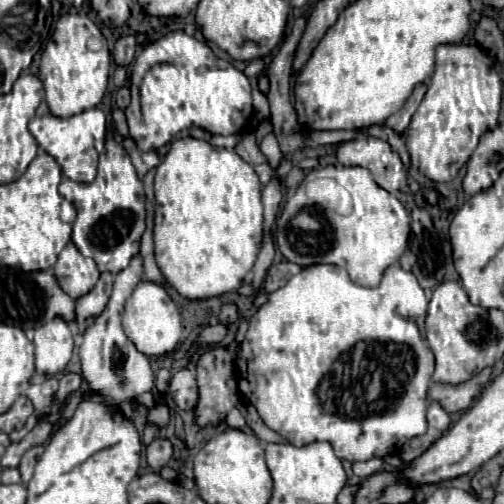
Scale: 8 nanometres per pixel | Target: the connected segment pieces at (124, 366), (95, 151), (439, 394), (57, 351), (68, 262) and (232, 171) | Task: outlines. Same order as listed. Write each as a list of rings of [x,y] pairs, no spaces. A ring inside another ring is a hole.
[[[135,254],[129,262],[129,266],[125,270],[121,270],[115,276],[115,284],[113,284],[113,294],[105,306],[105,310],[101,312],[101,316],[87,328],[85,338],[101,338],[101,346],[99,346],[99,354],[101,354],[101,366],[99,368],[83,368],[83,376],[87,380],[87,384],[97,392],[103,394],[109,402],[109,406],[117,406],[125,400],[133,400],[137,394],[143,392],[151,392],[155,386],[155,376],[151,372],[151,364],[149,358],[145,354],[141,354],[133,342],[129,342],[129,338],[125,336],[123,328],[121,328],[121,316],[119,312],[123,310],[125,300],[129,298],[129,294],[135,290],[135,286],[143,280],[143,258],[141,254]],[[87,334],[97,334],[97,336],[87,336]]]
[[[95,107],[71,118],[57,118],[53,114],[33,118],[29,122],[29,132],[35,136],[37,144],[59,162],[65,178],[73,182],[93,182],[97,174],[99,155],[104,149],[107,136],[107,119],[101,109]]]
[[[485,368],[479,374],[475,374],[471,380],[461,384],[431,384],[429,398],[441,402],[441,406],[449,410],[449,414],[467,410],[491,380],[491,372],[493,368]]]
[[[61,318],[35,330],[35,370],[43,376],[53,376],[65,370],[73,354],[73,334]]]
[[[69,242],[55,264],[55,278],[65,294],[77,300],[97,284],[99,270],[93,258],[81,256],[81,252]]]
[[[191,136],[187,138],[179,138],[173,140],[169,146],[169,152],[165,154],[165,158],[161,160],[161,164],[157,166],[157,174],[155,174],[155,228],[153,228],[153,236],[155,236],[155,260],[157,266],[165,278],[165,282],[169,286],[173,286],[181,296],[189,298],[189,300],[205,300],[205,298],[213,298],[213,296],[221,296],[225,292],[235,292],[239,290],[243,278],[247,276],[247,272],[253,268],[255,258],[259,254],[261,248],[261,240],[263,240],[263,204],[261,204],[261,182],[253,170],[253,166],[249,166],[237,152],[233,150],[225,150],[225,148],[215,148],[205,140],[195,140]]]

